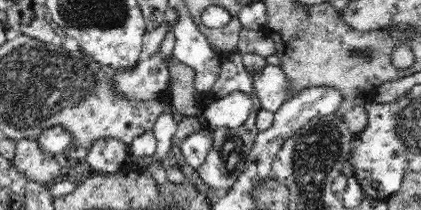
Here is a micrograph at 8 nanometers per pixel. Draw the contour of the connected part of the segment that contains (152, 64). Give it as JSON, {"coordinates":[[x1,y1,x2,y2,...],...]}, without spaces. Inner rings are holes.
{"coordinates":[[169,31,160,44,159,53,139,60,129,71,113,72,114,90,130,100,161,100,169,97,170,71,167,58,173,57,175,35]]}

